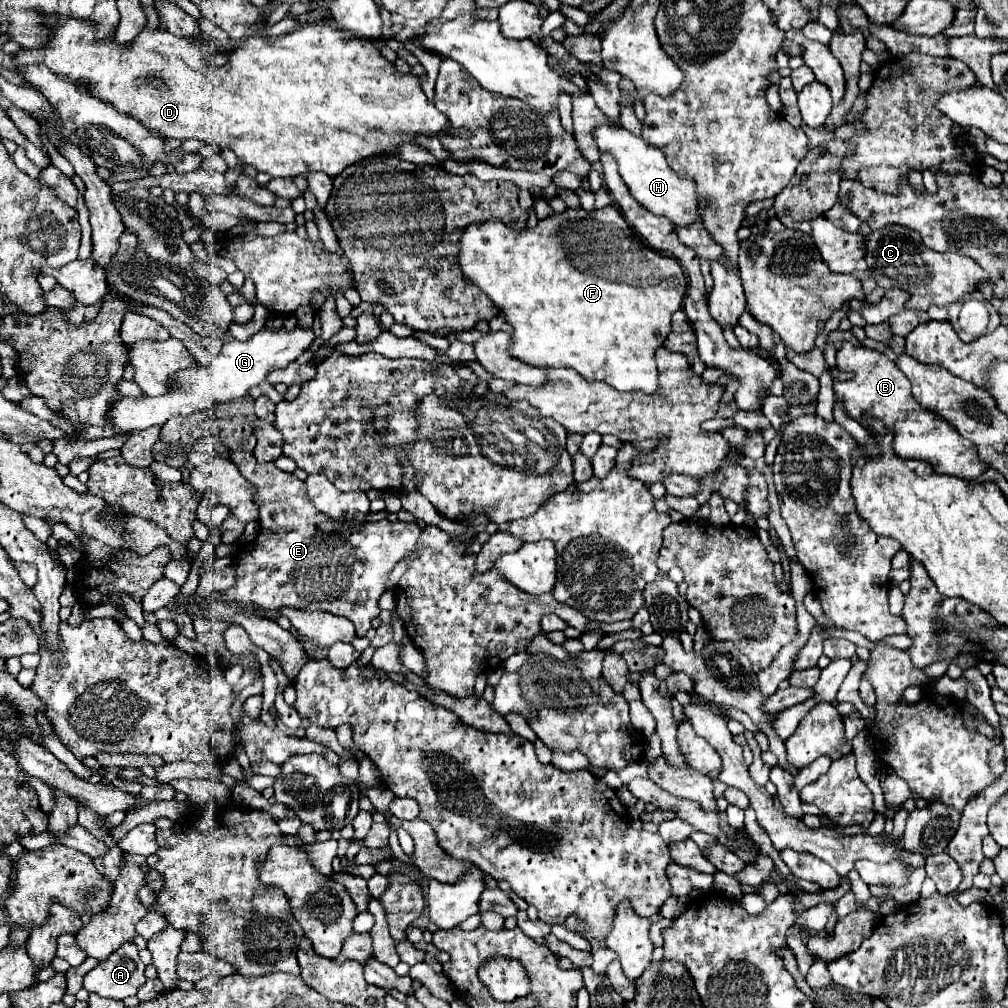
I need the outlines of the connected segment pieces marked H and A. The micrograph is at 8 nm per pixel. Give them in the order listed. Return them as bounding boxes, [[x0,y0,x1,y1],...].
[[592,126,700,226],[84,942,146,1000]]

